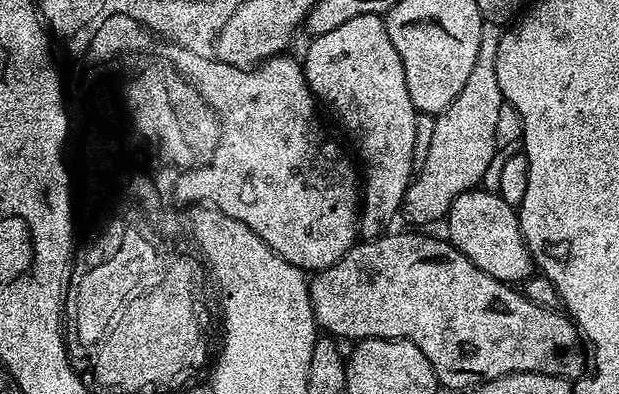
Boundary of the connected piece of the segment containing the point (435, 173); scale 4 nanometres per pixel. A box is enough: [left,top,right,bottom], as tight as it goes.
[401,22,504,227]

